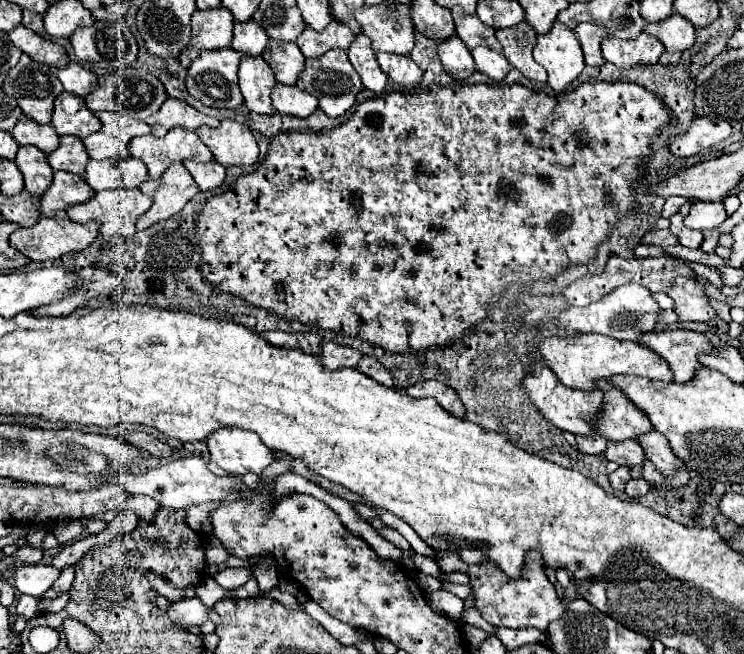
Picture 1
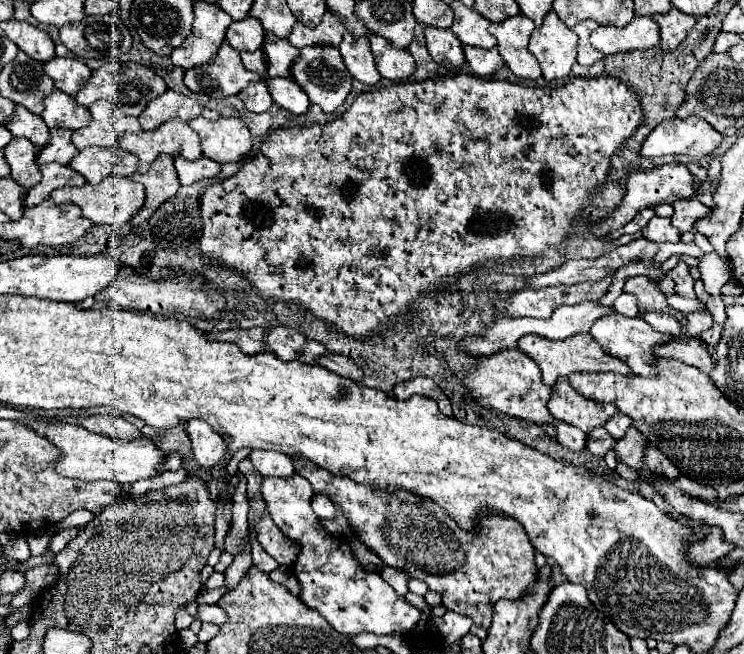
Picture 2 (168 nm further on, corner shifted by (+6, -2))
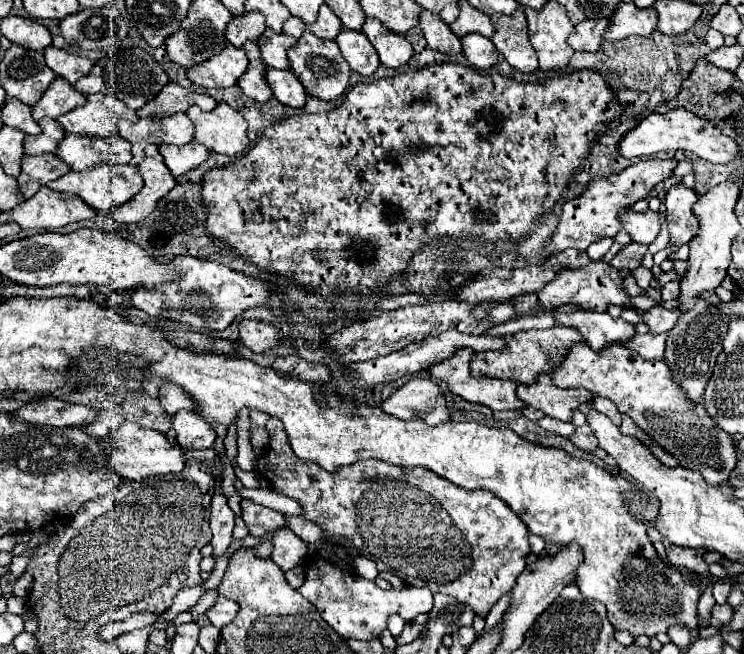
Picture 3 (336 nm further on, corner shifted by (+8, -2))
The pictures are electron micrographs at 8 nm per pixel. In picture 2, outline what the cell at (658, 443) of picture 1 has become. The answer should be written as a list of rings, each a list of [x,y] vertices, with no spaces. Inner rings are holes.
[[[615,412],[615,414],[603,424],[603,428],[605,428],[615,440],[619,440],[619,438],[623,438],[625,430],[627,430],[631,424],[633,424],[633,422],[631,422],[623,412]]]

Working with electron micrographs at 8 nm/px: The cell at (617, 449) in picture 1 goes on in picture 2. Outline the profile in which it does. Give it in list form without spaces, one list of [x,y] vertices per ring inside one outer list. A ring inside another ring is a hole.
[[[597,426],[587,434],[587,450],[595,456],[605,456],[607,450],[613,446],[615,446],[615,440],[607,430],[603,430],[603,426]]]

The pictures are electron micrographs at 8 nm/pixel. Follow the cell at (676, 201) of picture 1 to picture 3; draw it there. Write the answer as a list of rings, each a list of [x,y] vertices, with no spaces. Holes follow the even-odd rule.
[[[601,238],[601,240],[593,242],[593,244],[587,248],[587,254],[589,254],[591,260],[599,260],[607,250],[609,250],[609,248],[607,248],[607,238]]]

